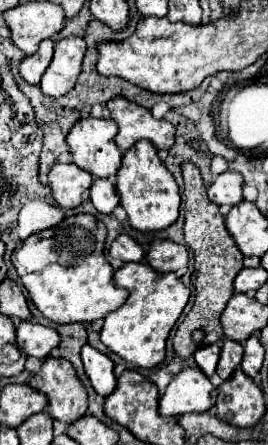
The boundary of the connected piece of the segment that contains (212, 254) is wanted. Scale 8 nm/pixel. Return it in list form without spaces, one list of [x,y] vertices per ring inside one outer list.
[[[184,163],[182,165],[182,175],[184,175],[184,211],[186,211],[184,237],[186,237],[188,247],[192,247],[192,251],[194,251],[192,285],[194,285],[196,297],[194,297],[194,305],[192,305],[190,313],[184,317],[184,321],[176,329],[174,351],[176,351],[178,357],[186,359],[188,355],[192,355],[196,351],[196,347],[200,347],[200,343],[196,343],[192,339],[192,333],[196,329],[202,329],[206,333],[206,337],[202,339],[204,345],[216,343],[220,337],[224,337],[218,317],[220,317],[220,313],[224,311],[228,299],[234,293],[234,285],[232,283],[234,283],[234,277],[242,269],[244,255],[236,247],[236,243],[230,237],[230,233],[226,231],[224,215],[218,211],[218,205],[208,199],[206,185],[202,181],[200,169],[194,163]]]

